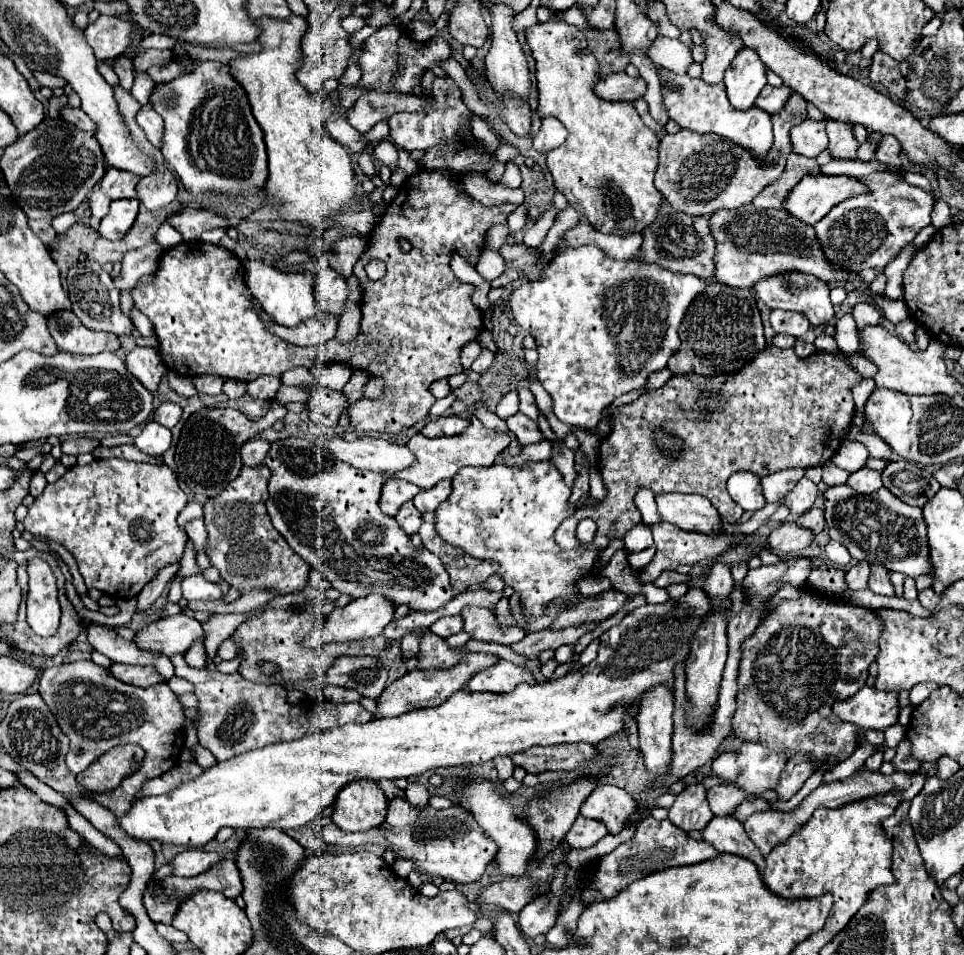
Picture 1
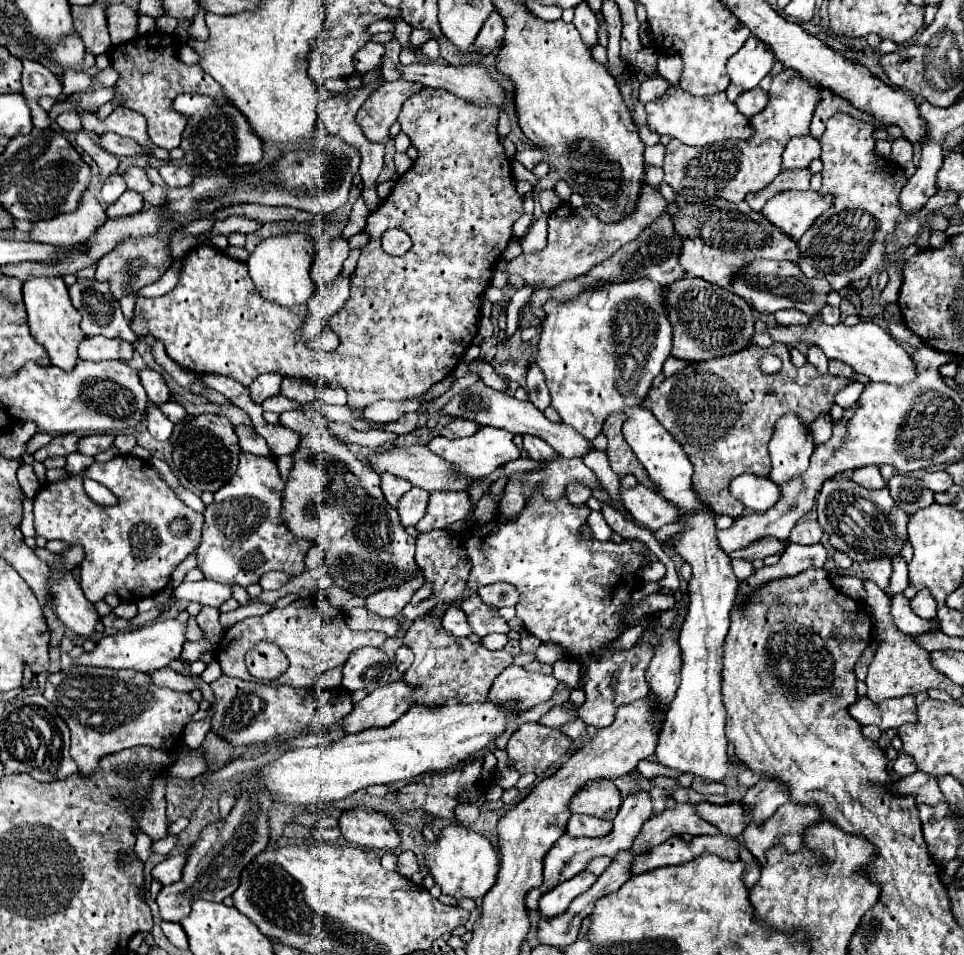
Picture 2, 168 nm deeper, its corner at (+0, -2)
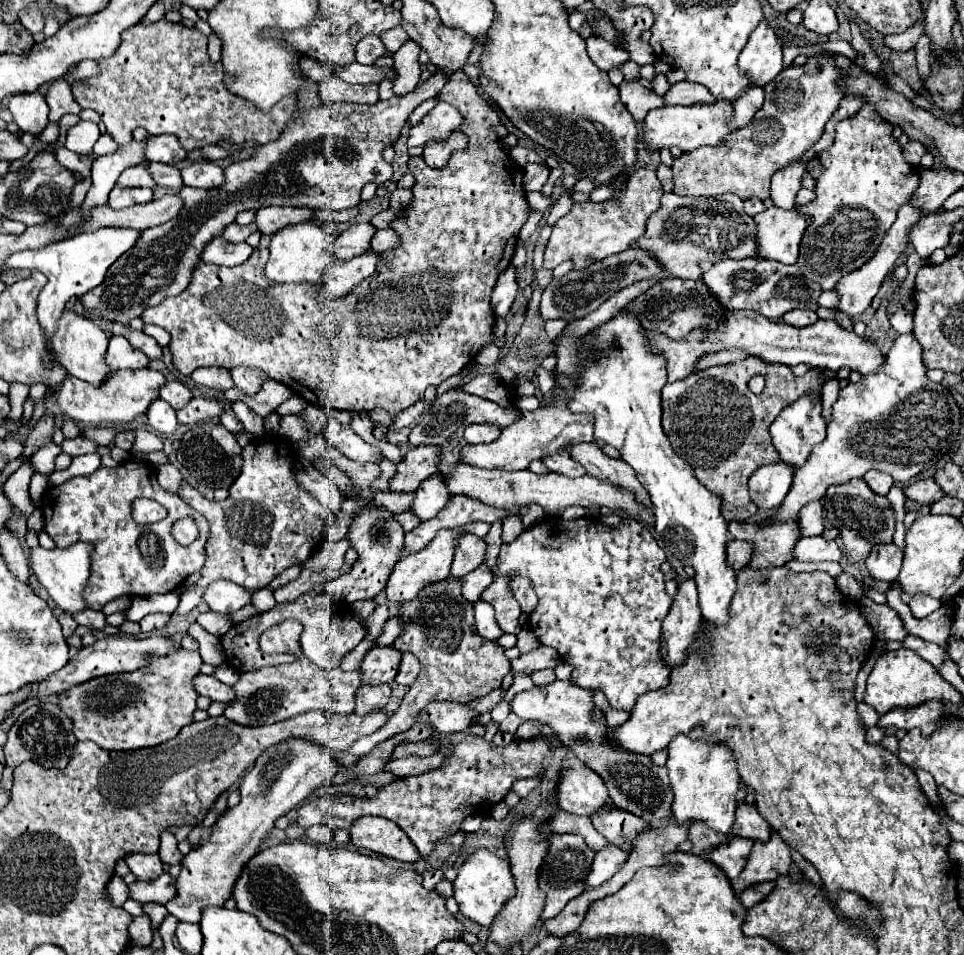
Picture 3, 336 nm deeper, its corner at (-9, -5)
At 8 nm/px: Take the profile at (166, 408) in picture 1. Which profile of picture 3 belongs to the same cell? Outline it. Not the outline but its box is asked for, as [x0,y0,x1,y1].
[178,398,222,424]

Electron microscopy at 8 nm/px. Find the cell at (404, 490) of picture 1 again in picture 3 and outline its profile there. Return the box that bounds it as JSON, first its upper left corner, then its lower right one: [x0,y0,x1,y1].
[390,446,440,492]

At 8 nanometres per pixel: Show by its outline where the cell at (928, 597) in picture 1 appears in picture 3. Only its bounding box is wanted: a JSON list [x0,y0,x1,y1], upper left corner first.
[908,594,940,618]

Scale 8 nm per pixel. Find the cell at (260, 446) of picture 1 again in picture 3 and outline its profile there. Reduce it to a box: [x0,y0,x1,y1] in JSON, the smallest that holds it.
[220,402,242,432]

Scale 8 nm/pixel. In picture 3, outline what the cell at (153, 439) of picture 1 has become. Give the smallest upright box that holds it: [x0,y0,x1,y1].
[146,398,178,434]

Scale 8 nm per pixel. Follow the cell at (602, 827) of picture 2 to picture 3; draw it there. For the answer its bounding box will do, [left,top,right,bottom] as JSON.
[592,808,648,850]

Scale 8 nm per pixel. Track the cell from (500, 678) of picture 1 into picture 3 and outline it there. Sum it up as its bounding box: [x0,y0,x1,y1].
[510,680,674,826]

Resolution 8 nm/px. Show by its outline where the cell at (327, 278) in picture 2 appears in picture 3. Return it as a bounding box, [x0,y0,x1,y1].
[334,222,376,260]

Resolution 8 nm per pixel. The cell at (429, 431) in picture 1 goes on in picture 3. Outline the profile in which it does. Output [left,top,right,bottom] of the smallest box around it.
[464,424,502,444]

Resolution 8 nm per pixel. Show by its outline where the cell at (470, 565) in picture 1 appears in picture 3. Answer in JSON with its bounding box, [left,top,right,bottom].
[376,616,402,646]

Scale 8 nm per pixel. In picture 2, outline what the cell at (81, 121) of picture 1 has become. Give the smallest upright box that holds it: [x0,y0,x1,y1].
[97,133,147,157]

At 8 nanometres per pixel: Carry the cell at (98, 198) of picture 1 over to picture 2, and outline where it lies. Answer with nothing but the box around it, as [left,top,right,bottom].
[101,175,127,207]

